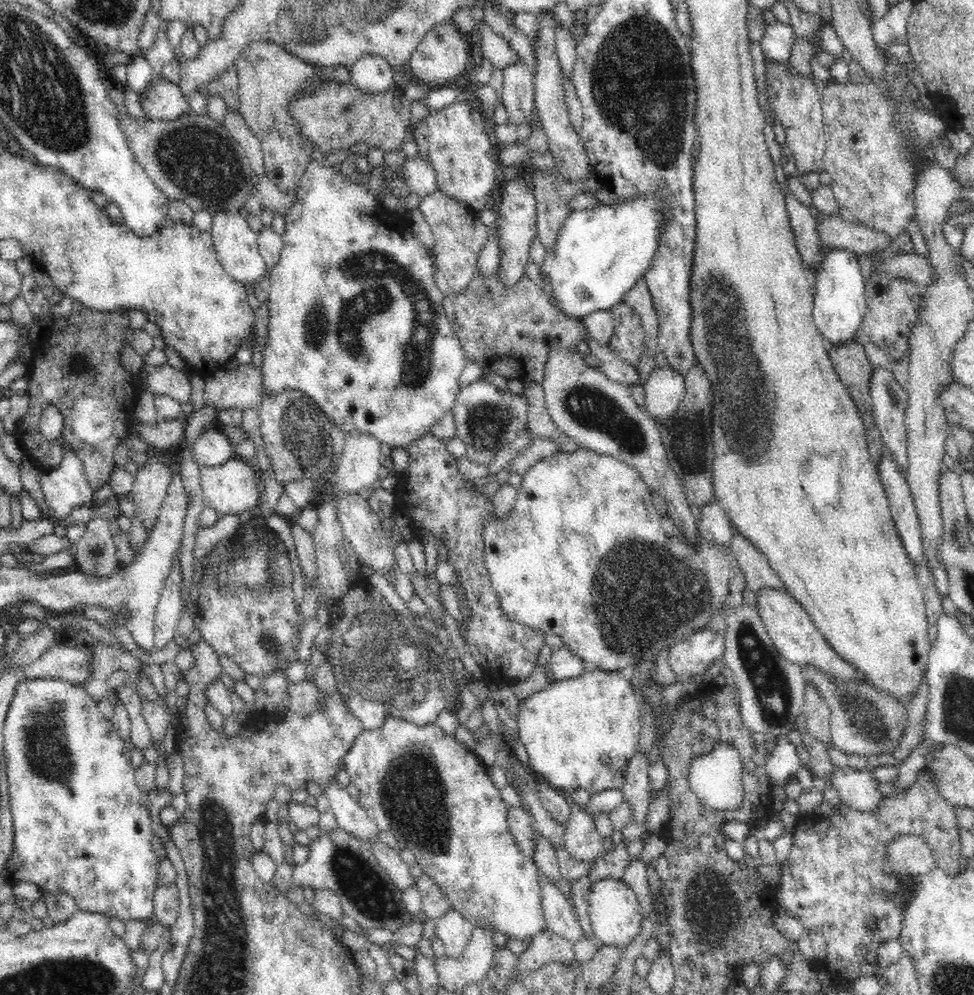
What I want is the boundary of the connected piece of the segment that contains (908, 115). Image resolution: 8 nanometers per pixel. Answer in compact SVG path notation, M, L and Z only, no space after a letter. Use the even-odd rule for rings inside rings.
M884 46L884 48L879 48L880 63L882 64L882 74L874 77L872 71L865 71L862 79L858 83L851 82L848 83L838 83L827 82L825 89L821 92L821 107L823 110L823 123L825 126L825 137L826 137L826 150L823 156L824 168L828 174L831 174L831 183L829 187L832 188L834 192L836 201L840 206L845 206L860 223L866 225L868 228L882 233L883 236L890 238L894 241L904 230L907 231L906 226L910 224L910 218L914 218L915 215L915 202L914 202L914 192L918 188L917 176L921 173L921 170L925 168L926 164L936 163L936 152L932 150L932 142L936 142L940 136L944 136L947 132L946 124L944 123L943 115L940 111L934 109L925 110L921 106L917 106L916 102L913 102L913 98L909 97L909 80L908 74L905 74L906 63L902 59L898 59L896 55L890 55L888 51L889 46Z

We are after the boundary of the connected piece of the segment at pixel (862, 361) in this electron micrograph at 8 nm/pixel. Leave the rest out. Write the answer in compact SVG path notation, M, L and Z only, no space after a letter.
M848 338L846 342L828 344L828 349L833 364L833 369L840 377L843 386L848 390L853 402L857 404L857 410L859 411L859 415L863 421L864 434L867 439L866 442L870 457L878 464L878 462L882 459L885 445L880 430L875 424L875 419L873 416L873 403L871 400L871 393L869 392L870 374L872 374L873 365L866 356L864 346L856 343L852 338Z

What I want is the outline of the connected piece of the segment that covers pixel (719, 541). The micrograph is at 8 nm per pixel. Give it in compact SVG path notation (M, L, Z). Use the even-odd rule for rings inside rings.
M716 500L700 507L701 515L697 522L702 539L720 548L728 547L733 538L733 528L725 510Z

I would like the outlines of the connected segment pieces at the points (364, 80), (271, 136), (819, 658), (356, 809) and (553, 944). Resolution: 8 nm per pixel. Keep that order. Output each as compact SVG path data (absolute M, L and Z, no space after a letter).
M364 54L348 70L350 81L366 94L376 94L396 86L393 66L382 55Z
M252 38L243 48L232 68L238 77L238 103L234 112L242 118L250 130L258 137L264 153L265 174L270 177L280 191L295 192L311 160L311 154L318 149L309 138L301 134L300 122L291 114L290 104L298 97L317 93L326 81L332 81L332 68L318 66L298 58L278 43L276 38Z
M760 586L758 590L754 590L754 608L756 614L762 619L762 624L774 643L774 648L778 649L786 660L799 666L803 663L813 663L814 666L834 675L834 679L862 679L855 673L855 668L836 655L834 649L830 648L823 634L812 622L810 615L797 599L784 589L777 586Z
M334 780L324 788L324 793L329 799L329 810L334 813L338 827L368 844L373 843L376 839L380 841L378 838L380 828L375 819L371 819L366 809L363 809L358 801L350 797L346 788L340 787Z
M545 928L544 931L538 932L531 938L525 951L519 955L514 970L517 972L534 970L535 967L546 964L546 962L560 962L562 965L570 965L575 956L574 945Z

